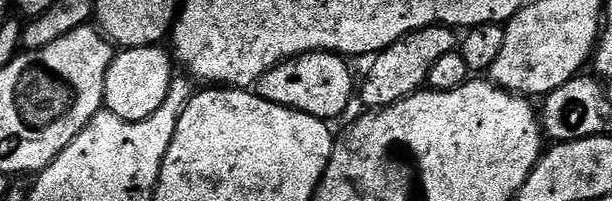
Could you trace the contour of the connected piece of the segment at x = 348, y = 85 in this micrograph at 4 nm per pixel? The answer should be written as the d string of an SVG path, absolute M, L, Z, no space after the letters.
M327 50L299 54L296 58L286 58L284 62L265 72L265 76L257 79L253 90L260 98L273 104L305 112L314 118L339 118L346 112L351 98L353 102L357 90L357 78L351 75L347 62L344 55L331 54Z

